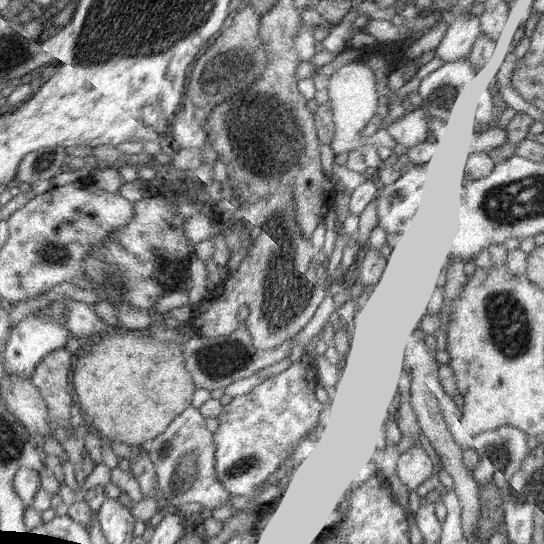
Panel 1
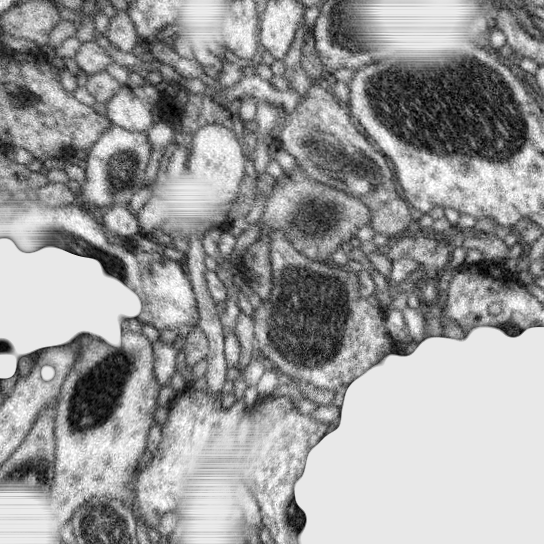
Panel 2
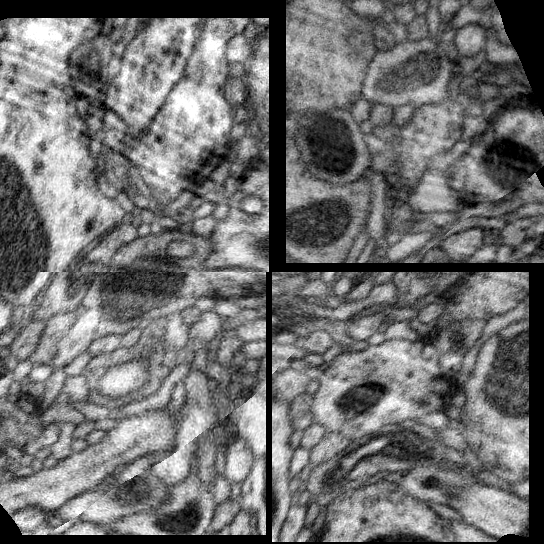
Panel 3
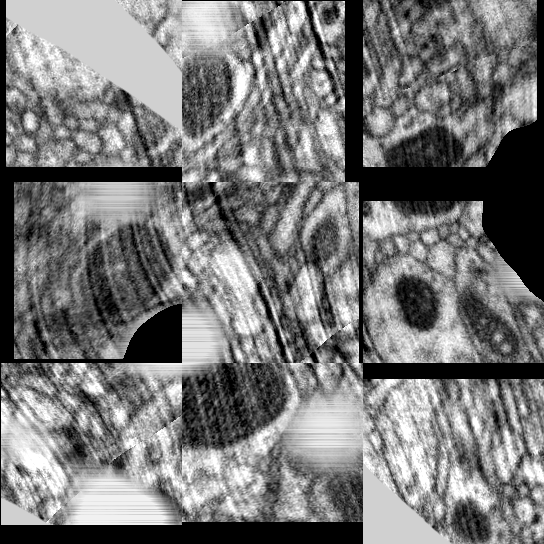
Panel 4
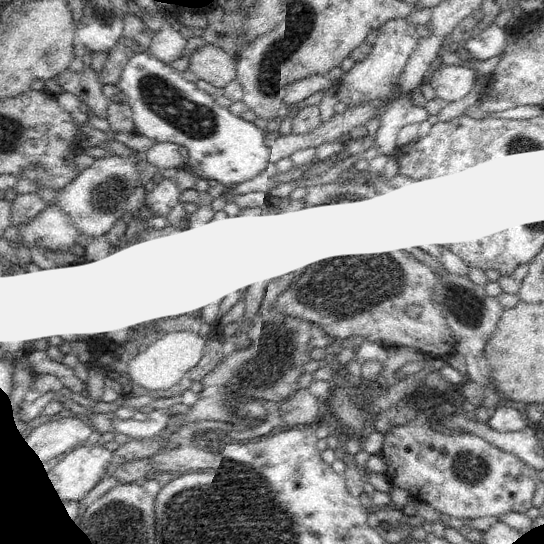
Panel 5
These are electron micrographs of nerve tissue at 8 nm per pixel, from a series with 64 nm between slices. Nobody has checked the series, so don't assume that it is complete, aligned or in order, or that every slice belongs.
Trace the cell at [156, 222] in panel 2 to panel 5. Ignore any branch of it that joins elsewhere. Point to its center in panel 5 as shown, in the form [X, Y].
[163, 199]

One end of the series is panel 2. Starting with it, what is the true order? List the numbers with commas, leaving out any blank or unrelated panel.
2, 5, 1, 4, 3

